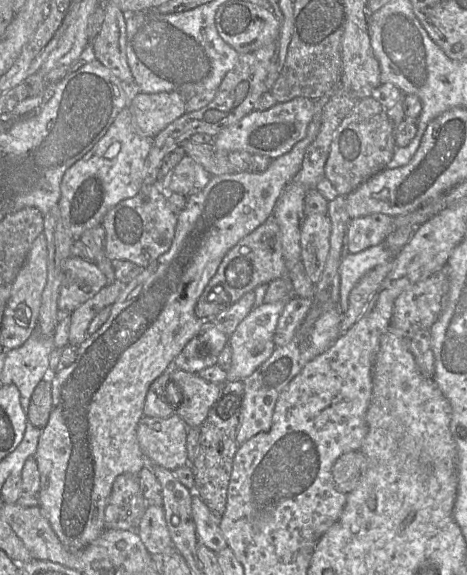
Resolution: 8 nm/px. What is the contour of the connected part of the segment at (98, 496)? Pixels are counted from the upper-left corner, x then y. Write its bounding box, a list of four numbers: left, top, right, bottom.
[34,84,357,551]

